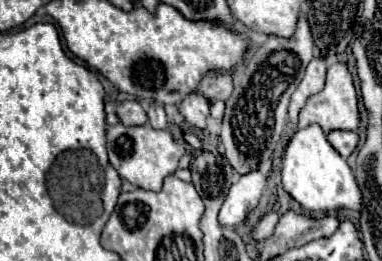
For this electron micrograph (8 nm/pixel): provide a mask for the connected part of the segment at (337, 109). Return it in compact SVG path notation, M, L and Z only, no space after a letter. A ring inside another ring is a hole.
M335 62L333 66L327 68L325 88L317 96L311 96L307 100L307 104L305 104L305 108L301 110L299 128L311 126L311 124L319 124L325 134L329 134L331 130L357 130L357 126L359 126L357 92L355 92L353 78L351 78L351 74L349 74L349 70L347 70L345 64Z

